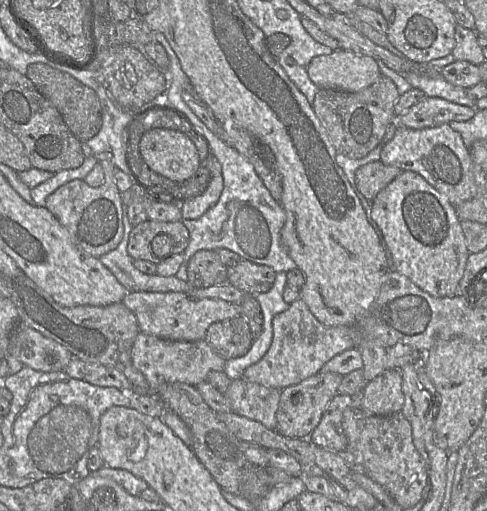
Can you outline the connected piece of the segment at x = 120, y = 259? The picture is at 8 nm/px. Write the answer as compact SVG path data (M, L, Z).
M123 204L123 237L119 245L112 251L101 255L100 262L108 268L128 292L185 292L189 290L187 281L178 279L175 275L163 277L157 274L148 275L136 269L133 260L127 252L129 234L133 228L129 222L126 207Z

